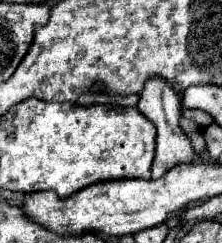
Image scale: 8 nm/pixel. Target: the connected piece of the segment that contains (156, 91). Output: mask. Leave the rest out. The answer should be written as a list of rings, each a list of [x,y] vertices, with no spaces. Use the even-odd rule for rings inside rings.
[[[148,79],[146,87],[140,93],[138,109],[158,129],[156,157],[154,157],[154,163],[152,163],[152,179],[162,177],[166,171],[170,171],[176,165],[194,163],[198,159],[198,155],[192,151],[194,147],[190,143],[190,137],[186,137],[186,133],[180,127],[180,95],[174,89],[170,89],[170,85],[166,85],[166,81],[162,81],[162,79]]]

